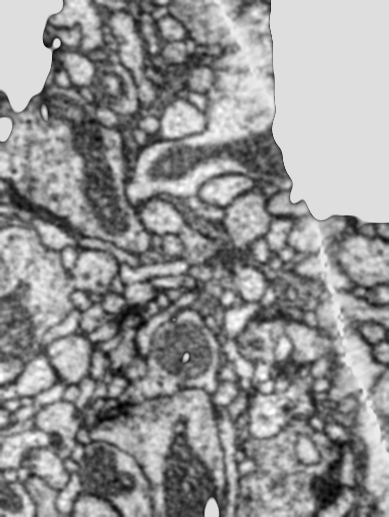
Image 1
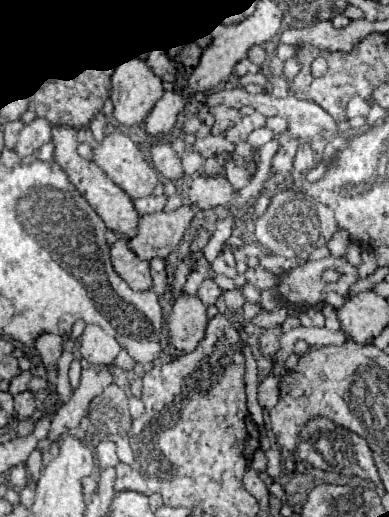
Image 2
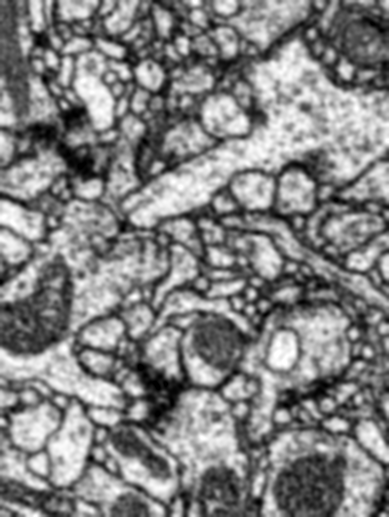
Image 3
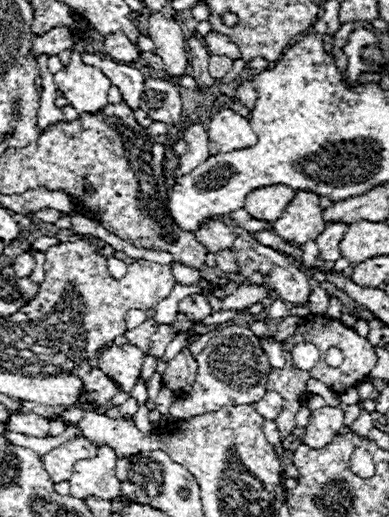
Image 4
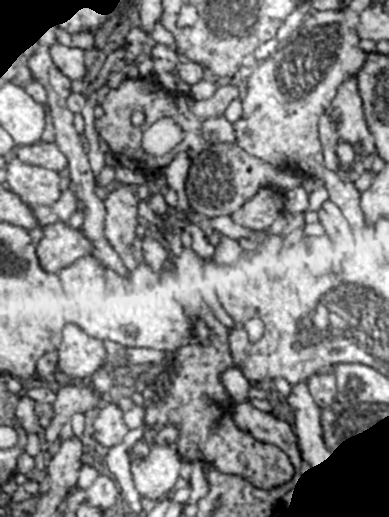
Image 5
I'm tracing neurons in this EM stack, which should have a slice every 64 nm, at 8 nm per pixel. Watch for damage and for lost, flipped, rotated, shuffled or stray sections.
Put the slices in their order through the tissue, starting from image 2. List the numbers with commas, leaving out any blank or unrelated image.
2, 1, 4, 5, 3

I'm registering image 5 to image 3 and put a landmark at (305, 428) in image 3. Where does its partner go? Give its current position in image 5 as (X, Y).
(196, 62)

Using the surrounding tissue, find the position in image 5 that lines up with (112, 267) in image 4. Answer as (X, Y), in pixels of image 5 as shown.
(258, 330)

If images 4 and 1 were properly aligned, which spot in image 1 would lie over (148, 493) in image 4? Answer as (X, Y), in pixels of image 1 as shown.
(95, 478)

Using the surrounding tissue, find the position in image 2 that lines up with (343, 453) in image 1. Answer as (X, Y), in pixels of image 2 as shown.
(299, 35)

